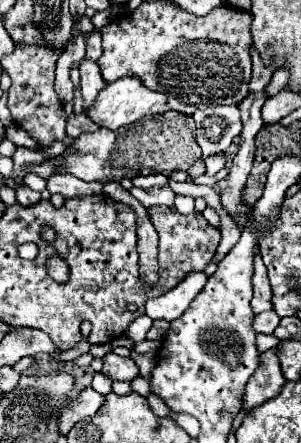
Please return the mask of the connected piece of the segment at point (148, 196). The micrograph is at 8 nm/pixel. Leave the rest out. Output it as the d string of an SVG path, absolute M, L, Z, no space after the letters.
M166 185L166 187L154 187L154 189L138 189L132 187L130 195L134 199L138 199L144 207L152 207L152 205L166 205L172 207L174 205L174 191Z

